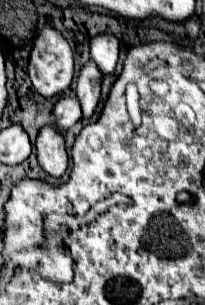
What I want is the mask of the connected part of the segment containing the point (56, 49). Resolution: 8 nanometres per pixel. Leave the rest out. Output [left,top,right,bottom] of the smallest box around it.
[29,24,73,98]

